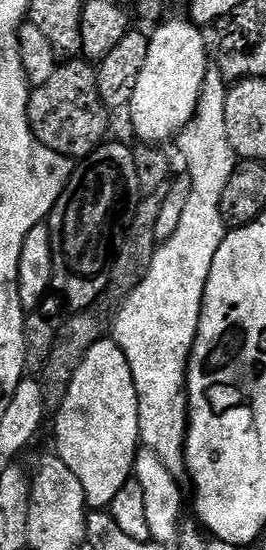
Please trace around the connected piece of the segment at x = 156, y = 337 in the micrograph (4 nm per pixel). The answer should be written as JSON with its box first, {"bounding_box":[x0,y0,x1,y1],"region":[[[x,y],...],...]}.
{"bounding_box":[111,71,238,479],"region":[[[216,71],[210,72],[205,89],[201,92],[196,113],[175,138],[175,145],[185,152],[185,165],[189,168],[186,169],[187,176],[191,179],[191,199],[187,199],[187,207],[183,210],[183,219],[179,219],[175,235],[158,244],[147,275],[141,280],[139,287],[129,292],[127,300],[121,302],[111,330],[112,340],[117,342],[123,355],[127,355],[127,363],[131,363],[131,375],[135,379],[135,391],[139,395],[141,445],[155,451],[155,455],[163,459],[167,471],[171,471],[178,479],[184,478],[187,473],[185,434],[189,432],[189,397],[185,393],[185,373],[189,370],[189,353],[197,338],[207,275],[211,275],[215,251],[219,251],[227,232],[225,221],[221,218],[223,187],[227,187],[227,179],[231,179],[238,162],[227,139],[226,92],[225,78]]]}

